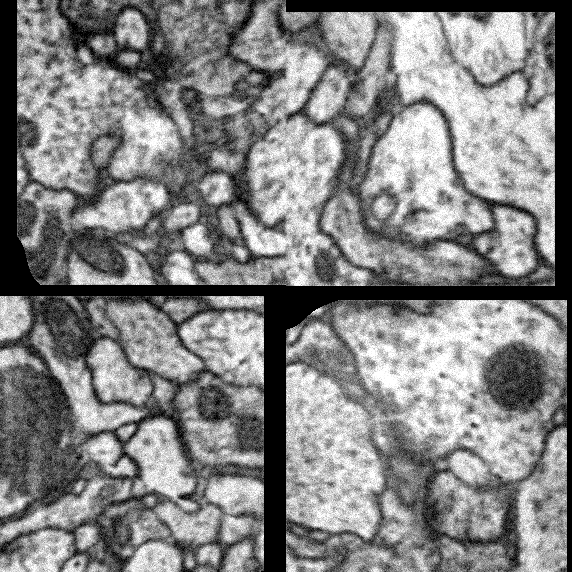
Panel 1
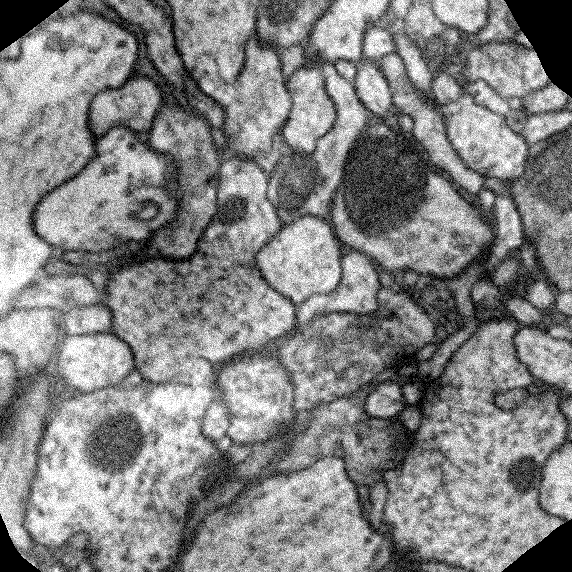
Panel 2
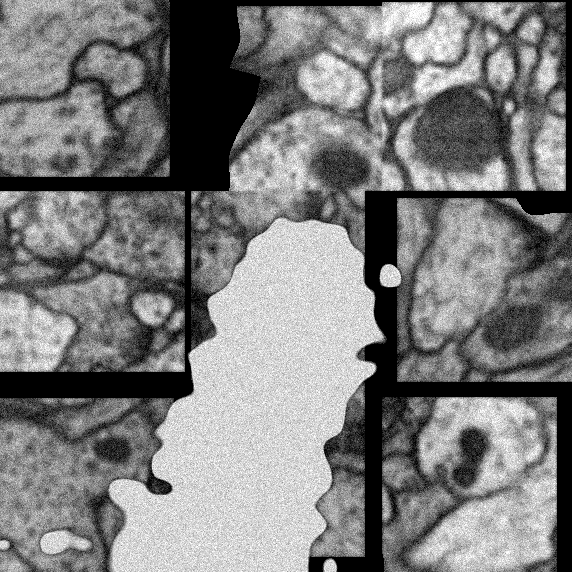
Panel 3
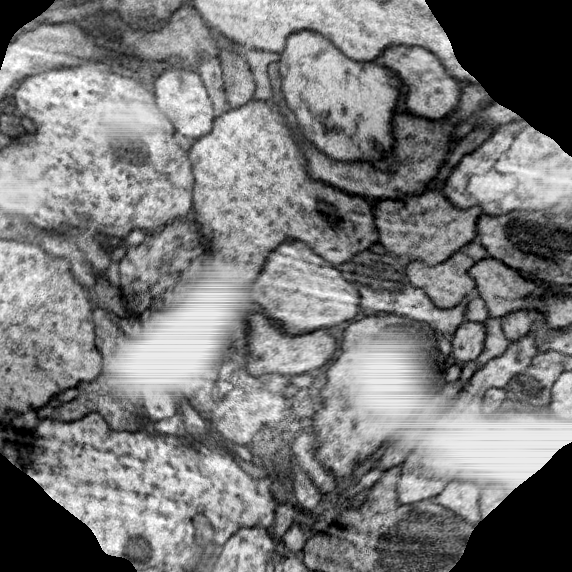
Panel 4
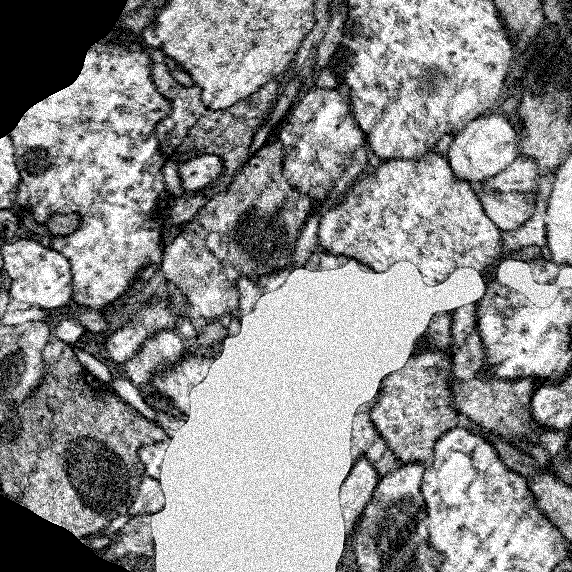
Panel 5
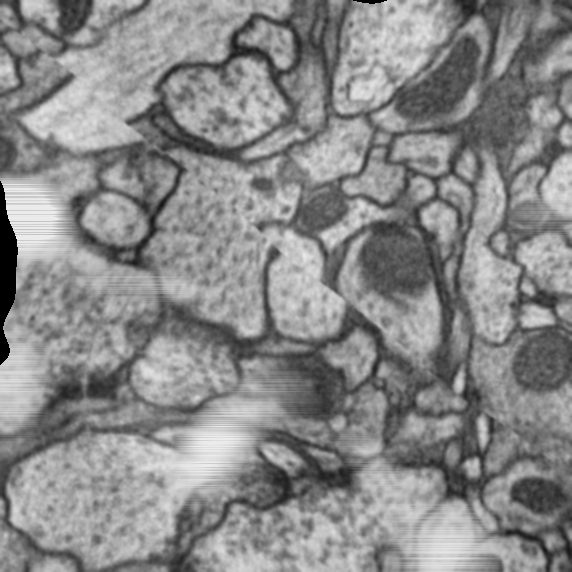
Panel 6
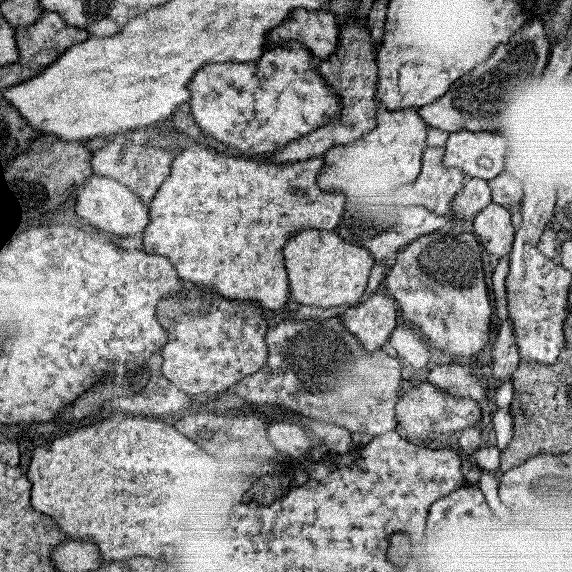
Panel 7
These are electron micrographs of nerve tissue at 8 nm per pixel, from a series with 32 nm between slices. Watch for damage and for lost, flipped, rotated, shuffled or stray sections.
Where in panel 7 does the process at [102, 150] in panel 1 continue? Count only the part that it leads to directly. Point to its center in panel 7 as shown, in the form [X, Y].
[401, 551]

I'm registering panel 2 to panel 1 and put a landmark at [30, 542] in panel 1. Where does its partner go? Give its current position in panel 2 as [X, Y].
[468, 152]

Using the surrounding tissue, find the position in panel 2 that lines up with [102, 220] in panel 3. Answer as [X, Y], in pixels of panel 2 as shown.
[287, 373]

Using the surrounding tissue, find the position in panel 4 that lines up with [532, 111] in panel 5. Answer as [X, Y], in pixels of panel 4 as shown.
[152, 49]

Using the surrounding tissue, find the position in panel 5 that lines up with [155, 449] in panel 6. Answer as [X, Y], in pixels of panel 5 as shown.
[260, 76]

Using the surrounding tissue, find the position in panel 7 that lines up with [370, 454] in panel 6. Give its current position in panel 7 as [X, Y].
[381, 430]

